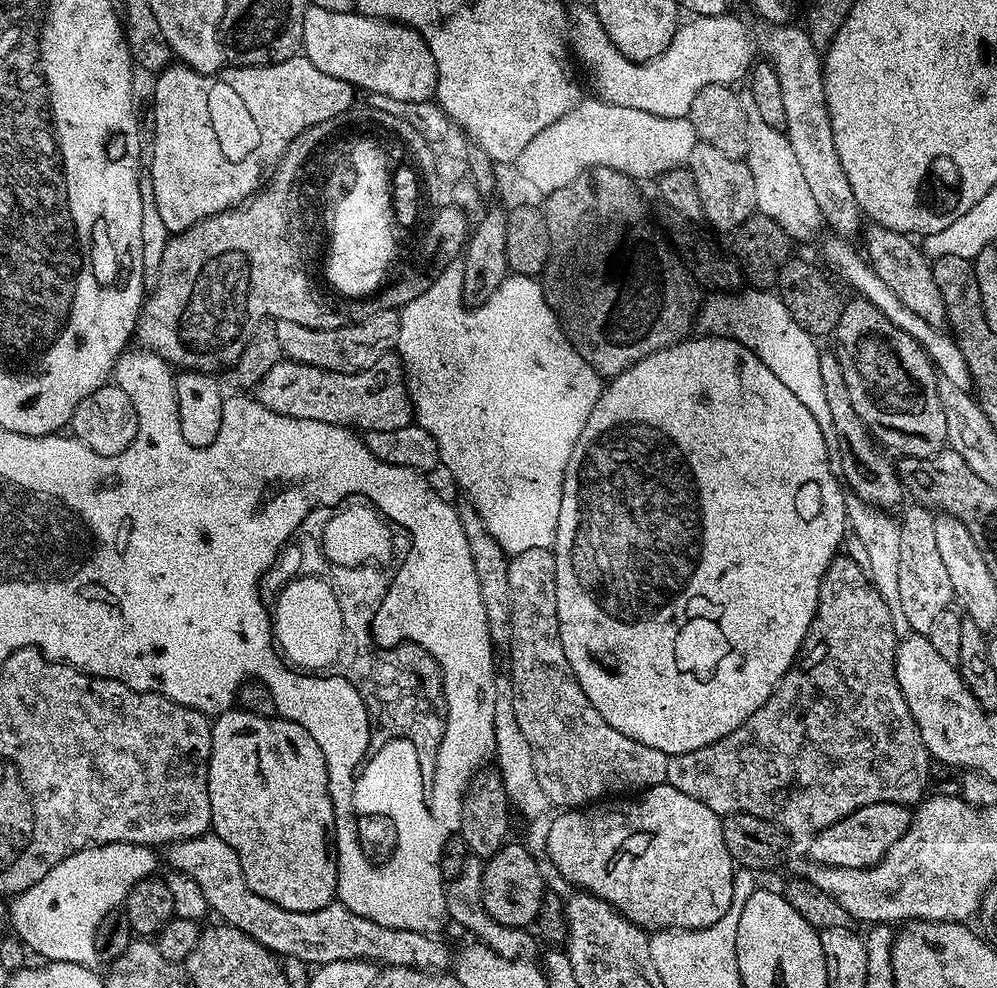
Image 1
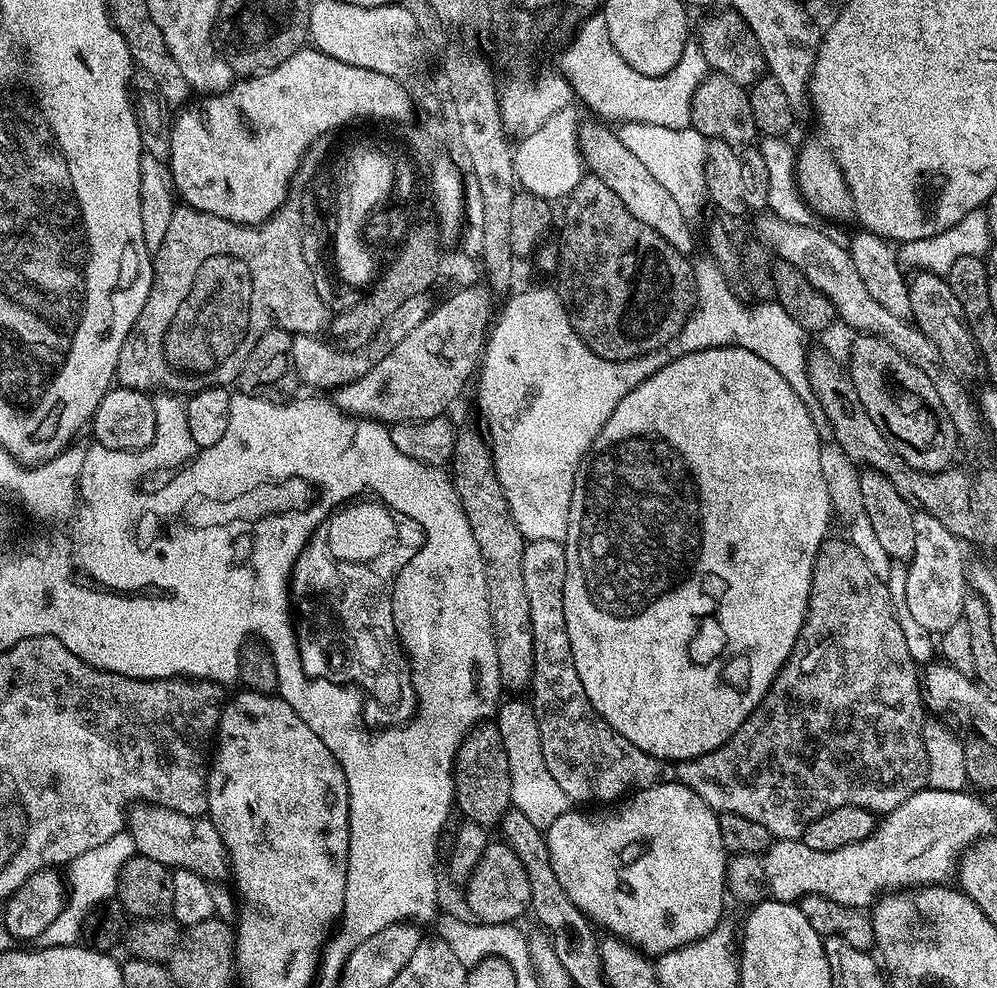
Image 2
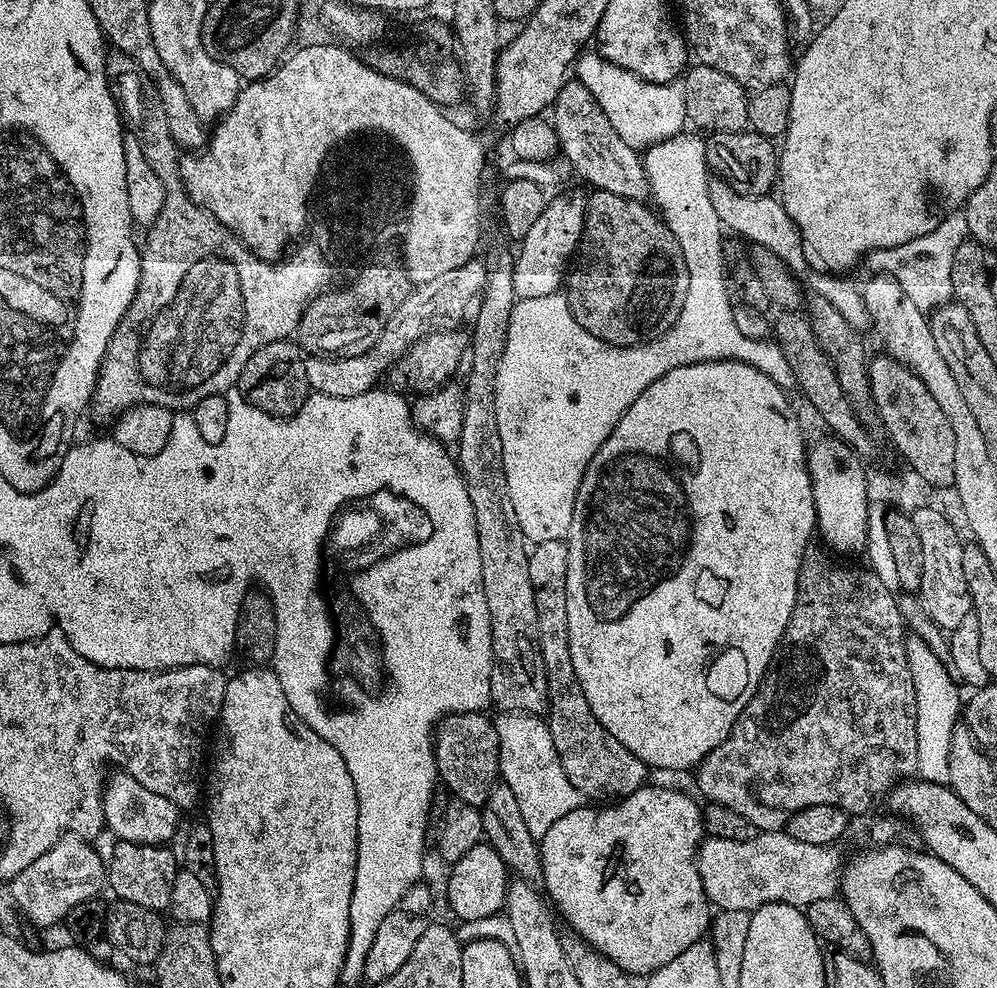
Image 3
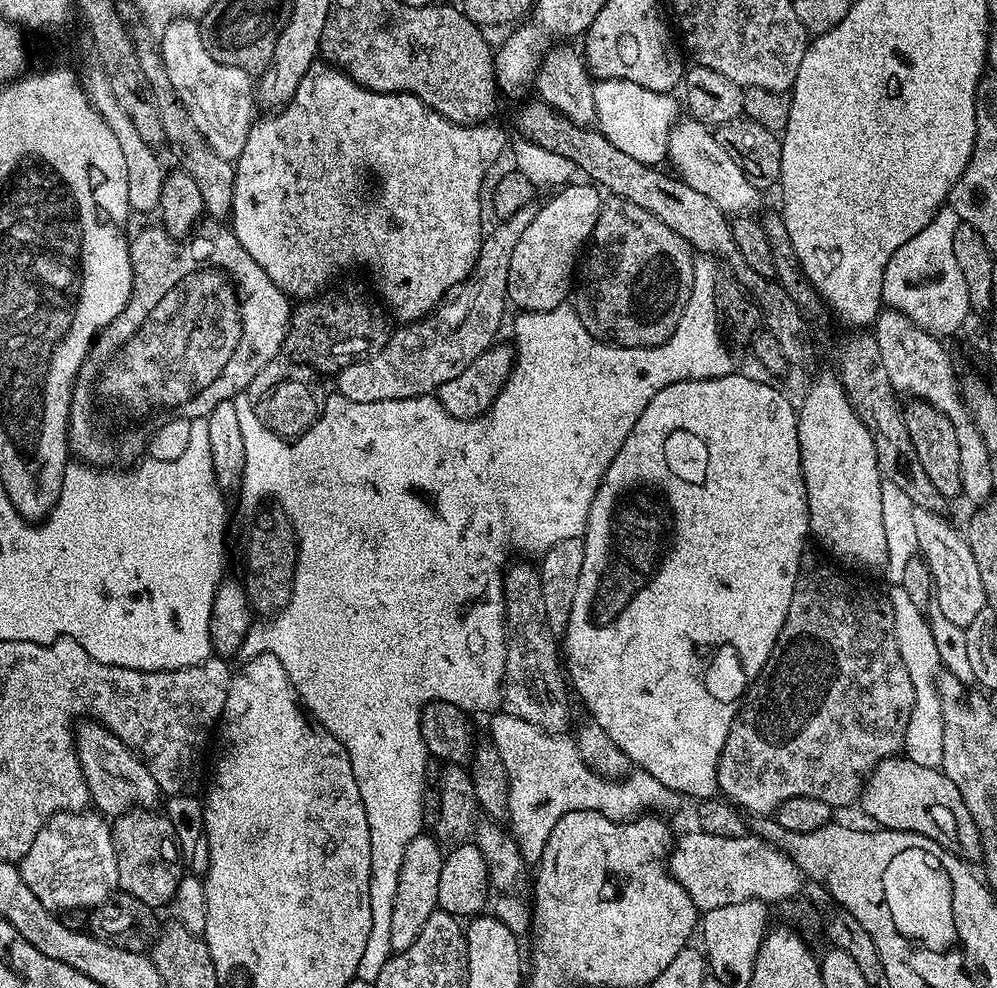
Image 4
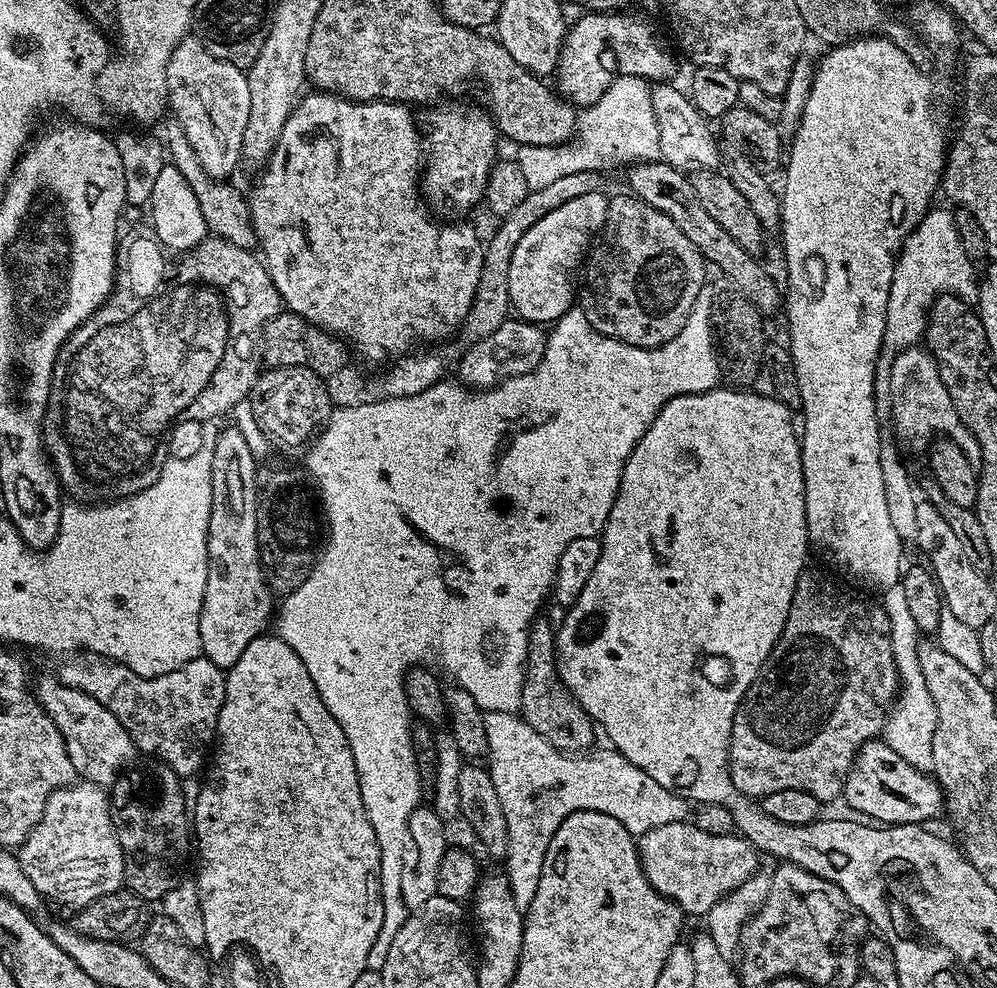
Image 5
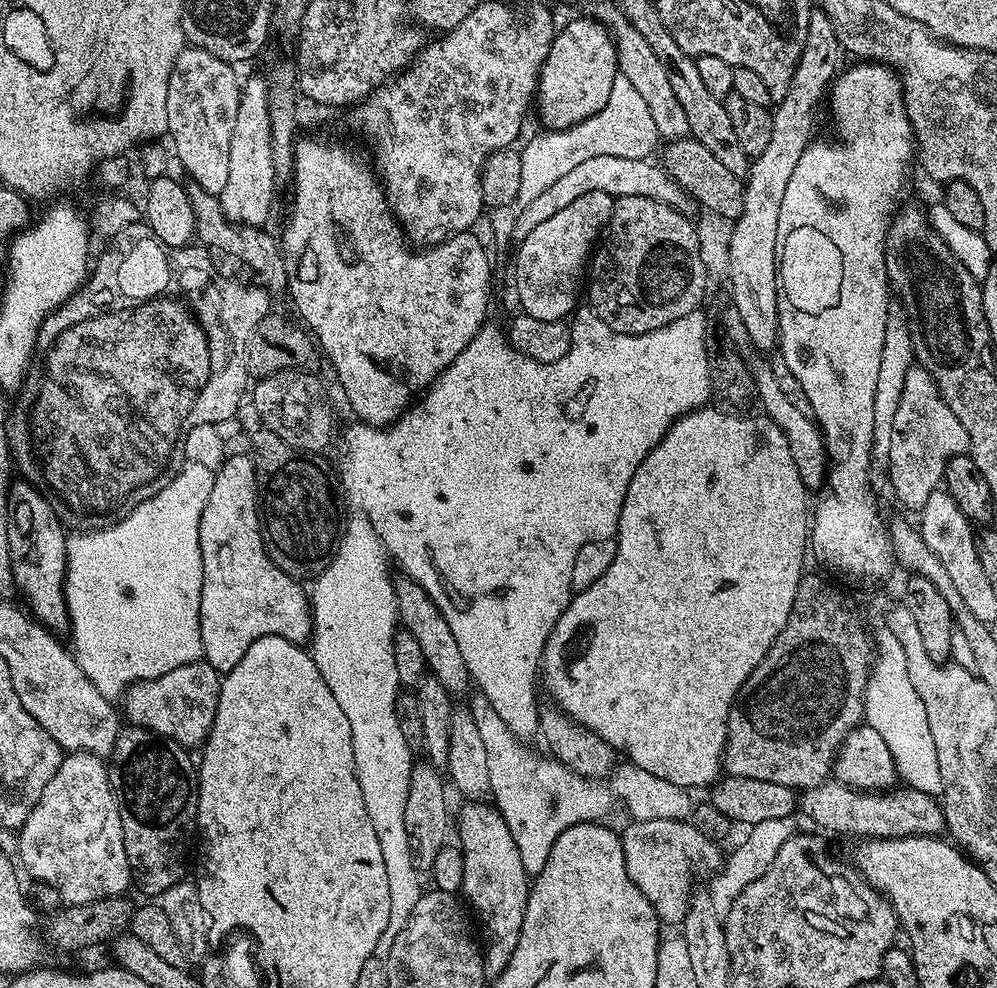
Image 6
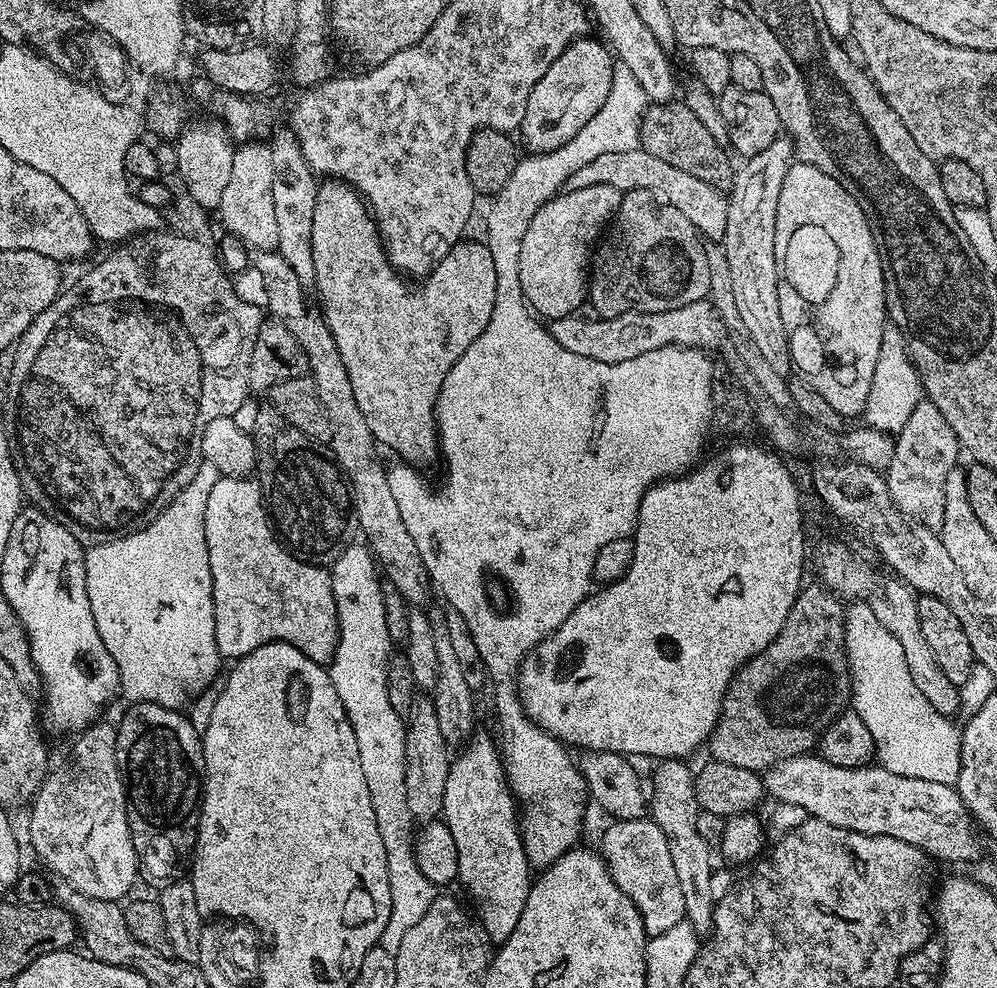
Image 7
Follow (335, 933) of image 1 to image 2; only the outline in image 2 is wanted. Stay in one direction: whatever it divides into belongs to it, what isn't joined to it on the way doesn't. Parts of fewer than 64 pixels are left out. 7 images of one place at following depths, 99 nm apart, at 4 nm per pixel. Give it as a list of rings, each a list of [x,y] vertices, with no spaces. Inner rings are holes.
[[[137,802],[127,811],[126,831],[132,837],[137,853],[150,858],[150,862],[158,862],[170,870],[185,868],[209,882],[229,875],[228,852],[218,830],[207,818],[186,816],[169,808]]]

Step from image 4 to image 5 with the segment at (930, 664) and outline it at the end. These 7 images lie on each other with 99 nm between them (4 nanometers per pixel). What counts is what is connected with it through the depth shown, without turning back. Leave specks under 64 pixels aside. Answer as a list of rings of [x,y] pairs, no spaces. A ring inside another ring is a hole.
[[[889,603],[887,609],[892,623],[892,649],[896,673],[900,676],[900,689],[890,709],[890,715],[884,722],[882,739],[890,746],[890,750],[894,750],[894,754],[906,758],[910,766],[928,774],[932,770],[936,711],[934,698],[930,698],[930,690],[926,690],[926,678],[922,678],[922,666],[918,663],[918,646],[922,643],[922,636],[916,630],[910,610],[906,610],[899,603]]]

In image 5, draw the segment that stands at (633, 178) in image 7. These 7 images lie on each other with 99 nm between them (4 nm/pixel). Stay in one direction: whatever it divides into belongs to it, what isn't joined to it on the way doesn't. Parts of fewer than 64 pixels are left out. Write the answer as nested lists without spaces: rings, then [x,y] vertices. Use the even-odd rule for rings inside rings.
[[[579,172],[578,174],[566,174],[563,178],[558,178],[550,182],[550,186],[542,186],[529,191],[526,198],[514,210],[510,210],[508,216],[499,221],[496,233],[492,237],[487,237],[484,244],[484,261],[482,262],[482,278],[478,278],[478,290],[472,303],[472,308],[468,311],[462,325],[462,332],[469,337],[469,341],[475,342],[494,334],[498,326],[502,326],[504,320],[510,316],[510,286],[508,285],[508,275],[510,274],[510,258],[514,258],[514,246],[522,242],[522,234],[534,226],[541,218],[546,218],[550,210],[558,210],[558,206],[563,206],[566,202],[571,202],[574,198],[579,198],[582,194],[601,191],[599,175],[596,172]]]

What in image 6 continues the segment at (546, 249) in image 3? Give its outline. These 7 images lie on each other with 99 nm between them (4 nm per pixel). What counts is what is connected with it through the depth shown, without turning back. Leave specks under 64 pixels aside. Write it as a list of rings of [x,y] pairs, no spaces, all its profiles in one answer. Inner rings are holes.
[[[602,190],[582,194],[582,198],[570,202],[570,206],[558,210],[558,214],[552,215],[551,218],[546,218],[542,226],[534,226],[534,230],[530,230],[530,234],[526,234],[526,238],[519,241],[517,248],[520,249],[516,252],[516,296],[520,299],[519,311],[523,315],[542,322],[554,322],[564,320],[575,313],[578,307],[576,299],[579,296],[581,299],[582,281],[585,279],[594,245],[607,229],[613,199],[614,197],[610,194],[602,194]]]

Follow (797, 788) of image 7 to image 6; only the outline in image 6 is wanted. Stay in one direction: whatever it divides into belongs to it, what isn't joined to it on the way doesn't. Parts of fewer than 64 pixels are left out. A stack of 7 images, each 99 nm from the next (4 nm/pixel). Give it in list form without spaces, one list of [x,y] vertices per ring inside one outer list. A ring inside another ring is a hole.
[[[829,778],[823,784],[814,784],[810,788],[803,789],[798,800],[798,808],[801,813],[804,811],[818,827],[825,828],[825,830],[820,829],[825,833],[841,832],[844,836],[860,836],[856,838],[893,840],[907,836],[939,837],[943,833],[940,831],[945,831],[946,828],[946,813],[943,807],[933,797],[907,786],[900,786],[895,790],[885,790],[881,793],[857,792],[856,789]]]

